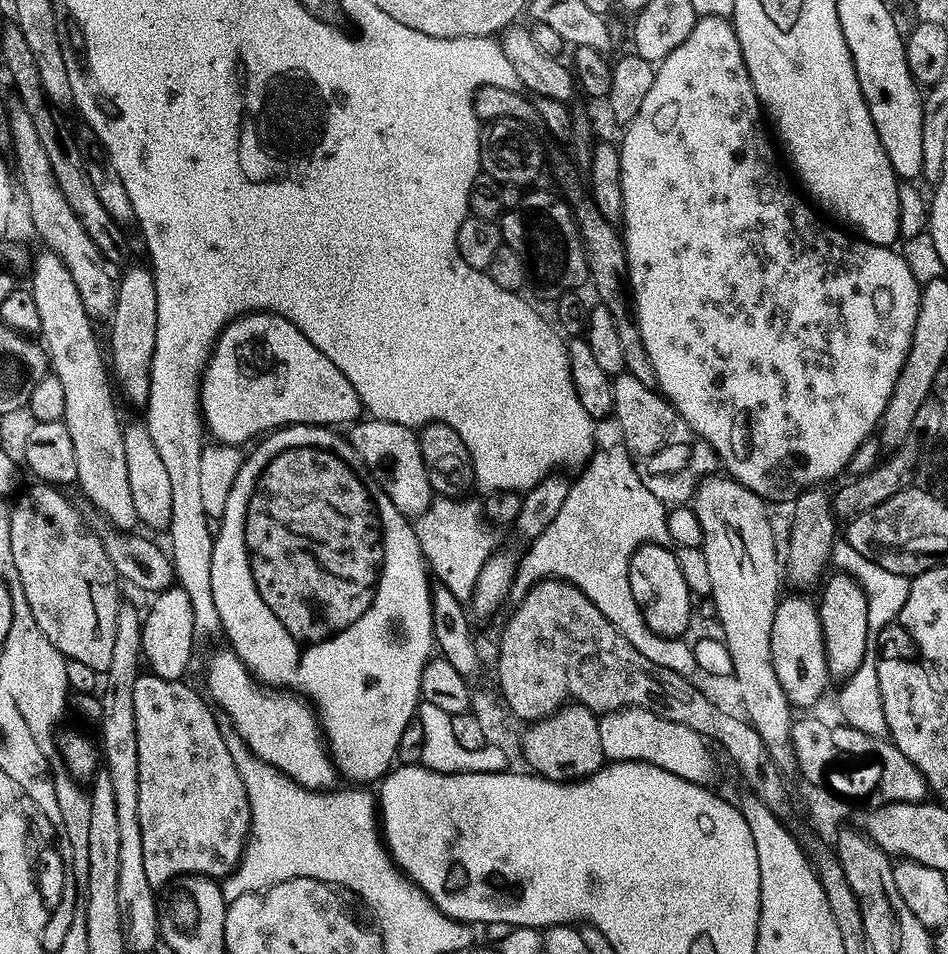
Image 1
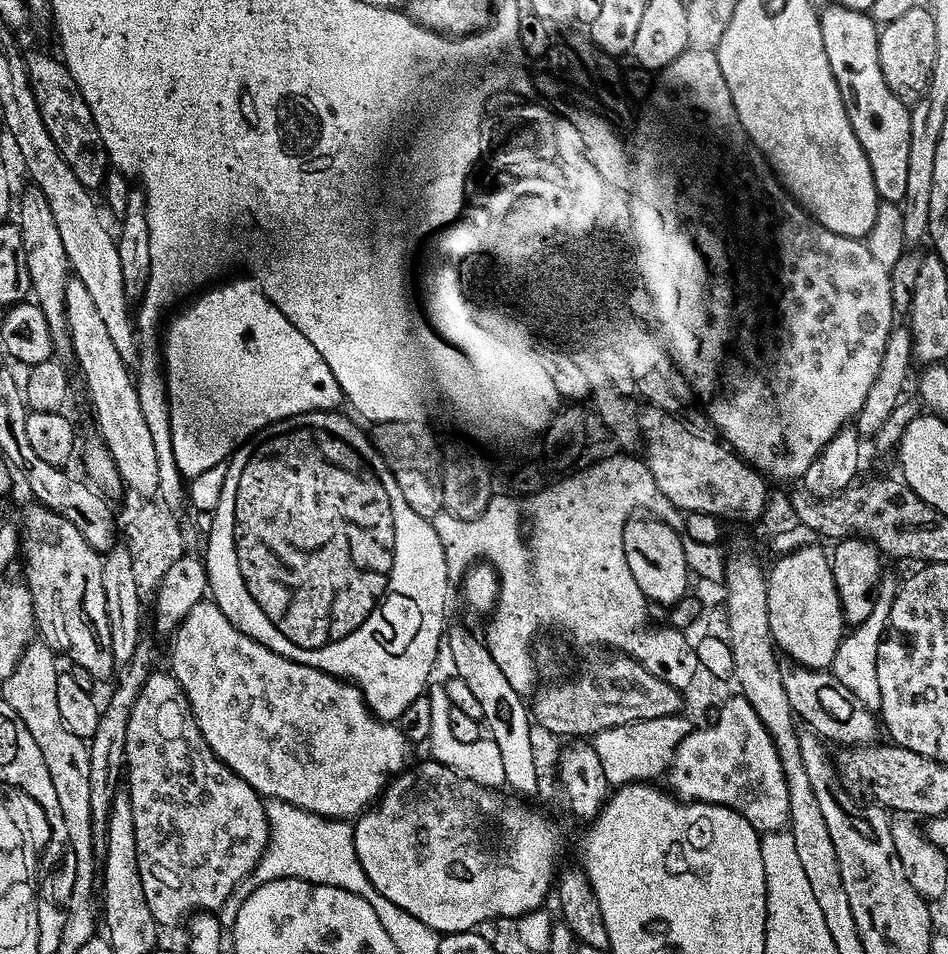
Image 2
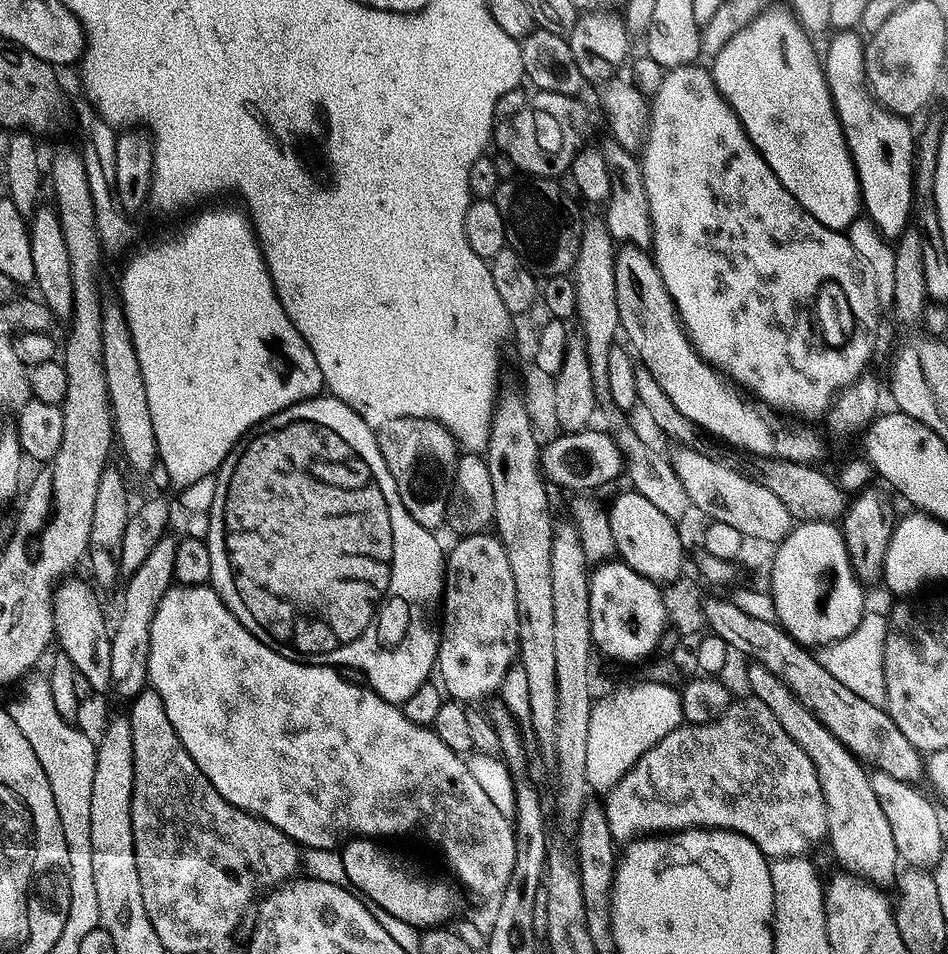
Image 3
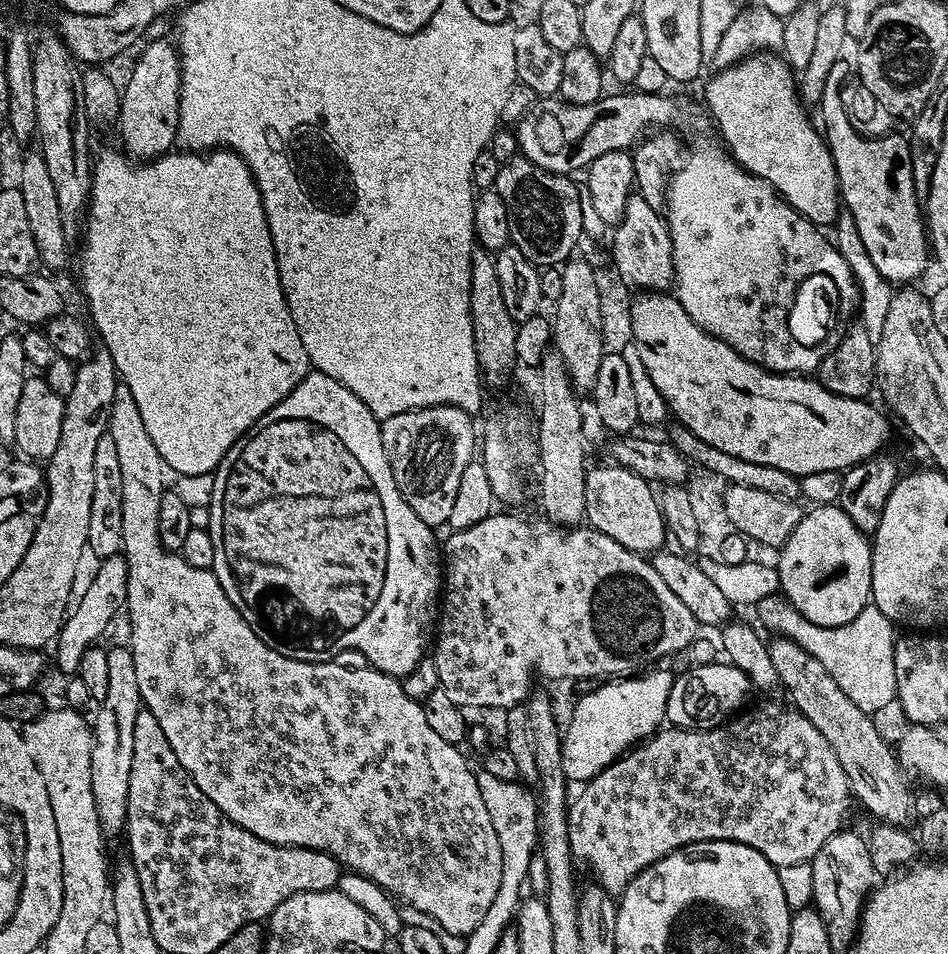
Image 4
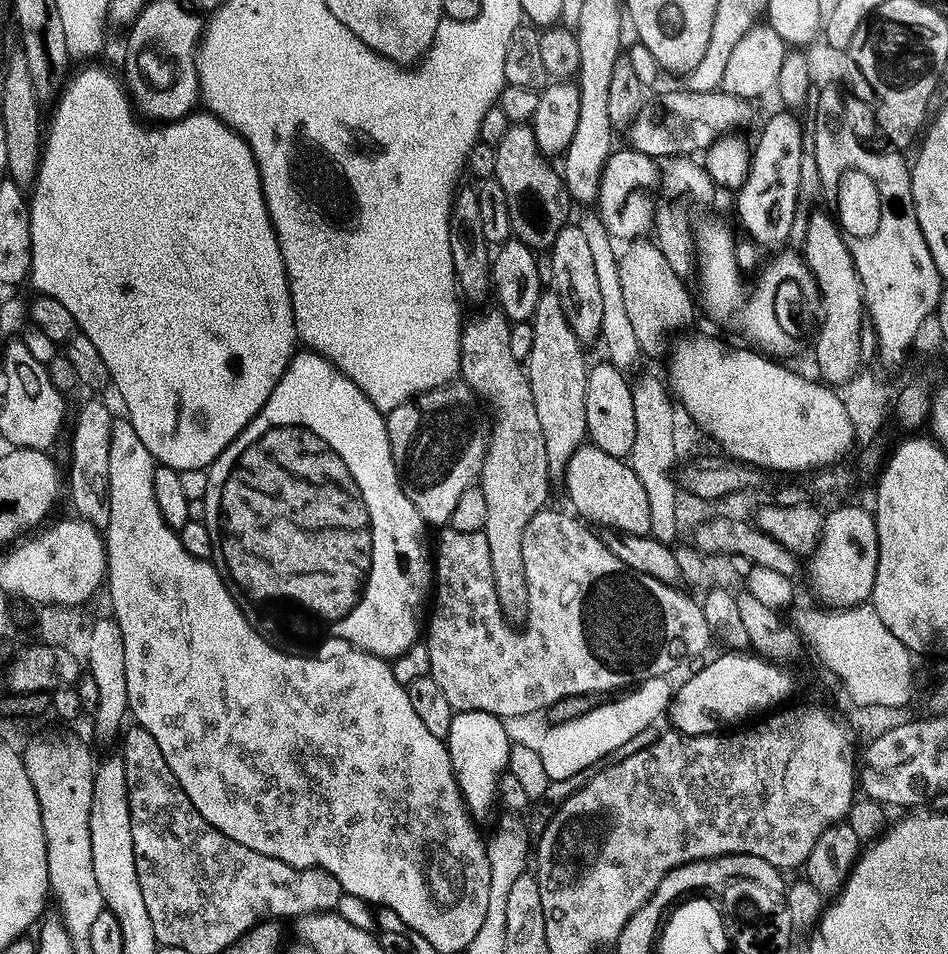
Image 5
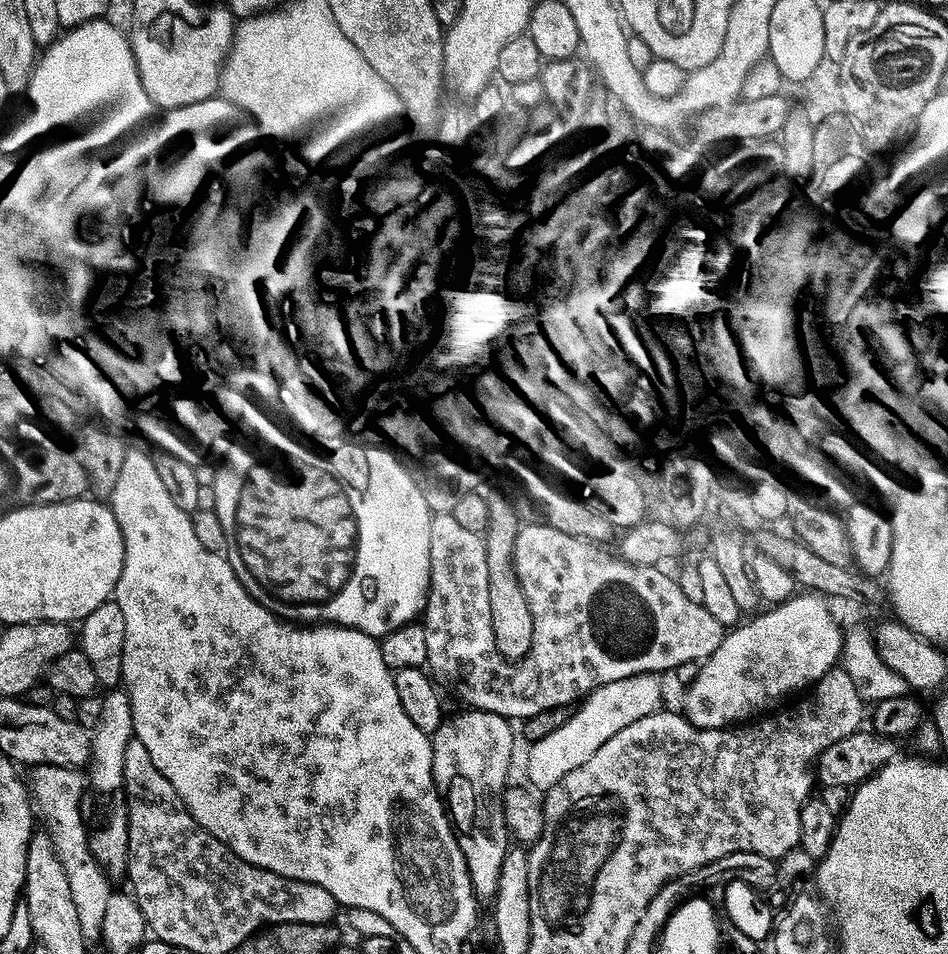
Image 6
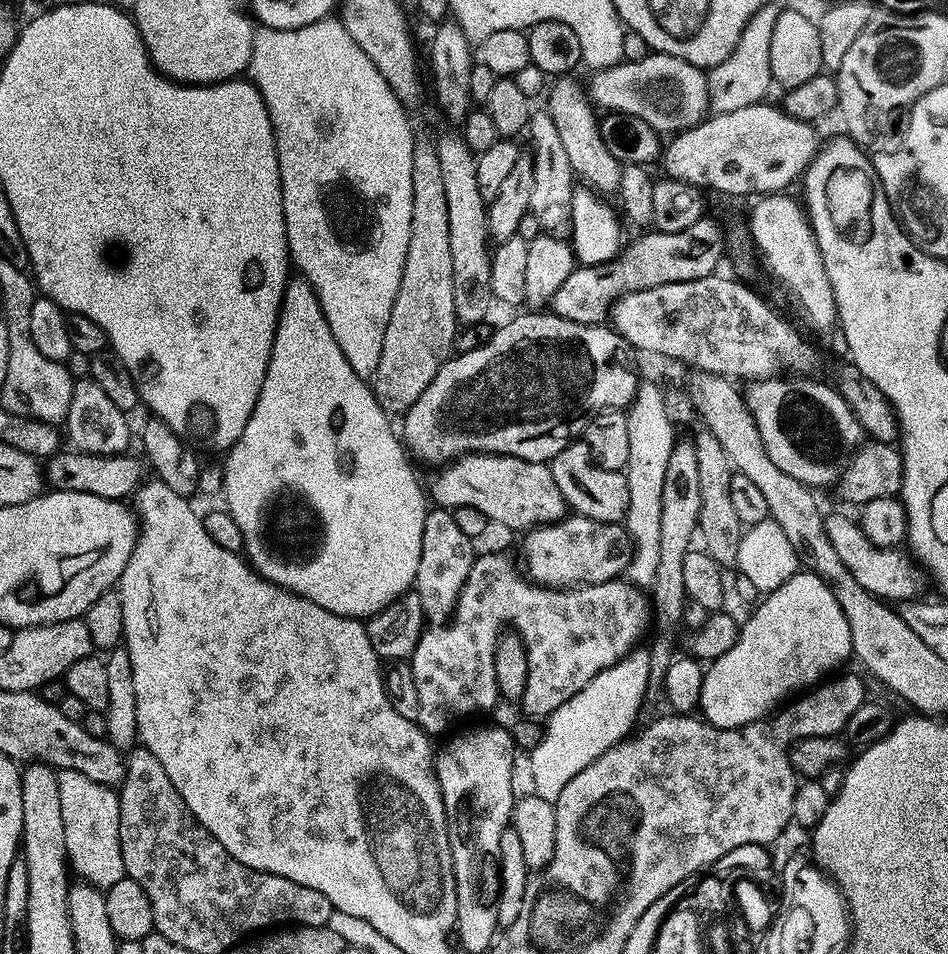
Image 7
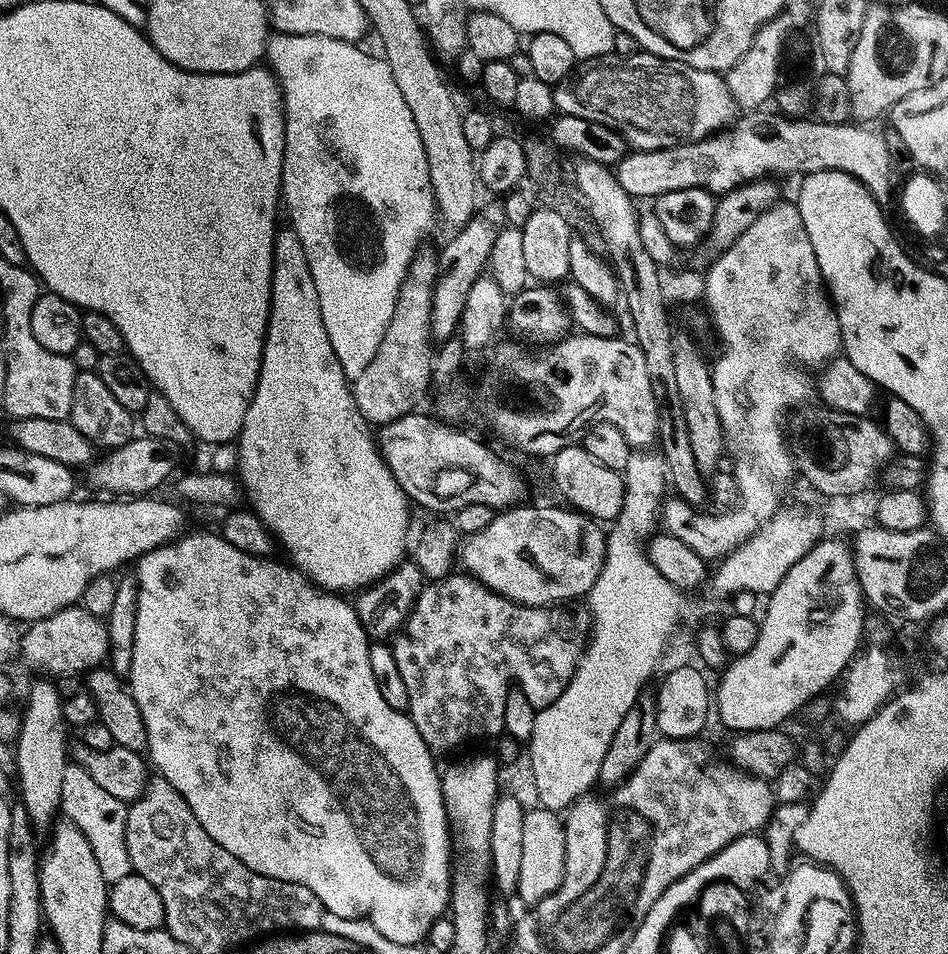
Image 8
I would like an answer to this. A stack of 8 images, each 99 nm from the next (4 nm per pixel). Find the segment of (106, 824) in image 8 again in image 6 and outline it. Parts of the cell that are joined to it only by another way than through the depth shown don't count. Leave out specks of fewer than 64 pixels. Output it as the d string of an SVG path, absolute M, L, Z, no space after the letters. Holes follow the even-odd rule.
M37 764L31 772L30 792L38 805L39 815L41 812L48 823L45 824L46 831L52 836L58 850L62 870L66 870L66 878L70 878L70 894L77 906L83 905L84 900L89 900L91 904L89 912L86 912L86 926L91 933L99 933L102 914L106 914L106 902L112 897L114 888L113 885L108 885L110 880L104 871L104 865L94 858L89 829L84 829L84 791L89 791L89 777L79 768L49 764Z

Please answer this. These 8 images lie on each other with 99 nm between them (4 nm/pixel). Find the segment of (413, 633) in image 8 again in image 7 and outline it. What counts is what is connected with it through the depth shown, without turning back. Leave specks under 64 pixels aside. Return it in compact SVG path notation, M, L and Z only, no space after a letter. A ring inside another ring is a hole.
M488 552L485 556L477 555L473 562L469 576L464 582L464 588L461 590L460 597L457 598L456 607L451 615L450 621L443 624L432 624L425 627L424 632L418 638L418 646L414 650L411 658L412 673L414 674L414 687L418 689L418 706L420 707L420 719L418 721L421 728L430 735L440 734L446 731L452 722L464 718L470 714L484 712L492 709L496 702L500 700L497 690L497 675L494 672L494 660L497 652L497 642L505 631L504 626L512 626L511 628L524 644L527 651L528 671L532 673L532 681L536 684L536 704L540 704L540 718L551 716L554 710L558 710L558 706L562 706L560 700L566 702L564 696L568 699L574 698L574 694L578 694L578 690L582 690L582 686L586 686L596 675L602 670L606 670L610 666L614 666L622 657L628 655L637 647L636 644L644 636L644 631L650 628L650 600L647 595L644 596L631 583L623 584L623 579L617 578L607 580L601 584L582 584L570 588L545 588L535 582L529 582L523 575L522 577L516 573L516 568L512 565L512 560L508 556L495 556L494 553Z

